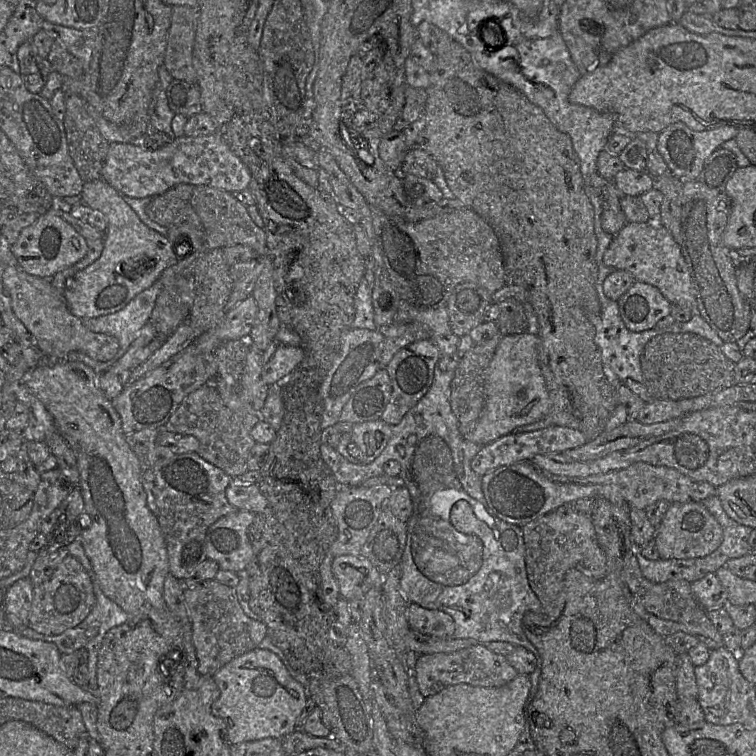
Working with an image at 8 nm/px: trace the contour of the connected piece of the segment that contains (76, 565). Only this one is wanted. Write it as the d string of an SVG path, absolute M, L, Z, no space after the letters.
M67 555L52 575L34 586L34 597L28 618L28 626L44 635L59 635L78 626L96 604L94 583L81 563Z

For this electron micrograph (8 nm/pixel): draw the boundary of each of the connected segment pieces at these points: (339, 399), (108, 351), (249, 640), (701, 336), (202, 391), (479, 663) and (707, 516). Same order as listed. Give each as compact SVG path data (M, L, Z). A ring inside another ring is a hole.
M350 329L342 335L339 352L318 389L324 404L321 418L322 430L340 422L344 406L354 395L359 385L371 379L380 370L380 345L383 341L384 335L379 329Z
M17 263L5 269L3 285L11 298L16 317L25 325L39 349L50 360L65 360L67 354L72 351L80 351L101 362L109 361L117 354L118 339L89 330L82 319L70 312L64 295L54 289L50 279L30 275L22 271Z
M216 579L184 585L184 597L192 625L192 642L198 660L198 672L203 677L212 677L233 658L260 646L268 636L265 622L249 617L241 604L236 587Z
M695 314L688 322L673 321L669 327L656 330L659 330L660 333L646 344L640 357L644 385L653 399L683 400L694 398L734 384L735 364L721 350L724 341L700 315Z
M211 382L189 394L162 428L196 437L200 441L197 453L202 458L221 468L229 476L240 477L248 471L251 449L256 443L251 436L251 430L261 420L261 414L229 409L223 403L216 385Z
M476 643L455 652L419 655L414 666L414 674L421 694L427 698L456 684L500 687L513 680L518 672L504 655L493 652L485 644Z
M689 500L685 503L671 503L656 527L654 540L660 559L700 558L720 546L722 528L701 502Z

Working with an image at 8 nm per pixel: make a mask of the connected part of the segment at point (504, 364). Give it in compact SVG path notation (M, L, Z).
M503 335L487 369L484 384L484 408L470 440L480 446L514 433L519 427L544 418L550 397L538 363L538 335Z

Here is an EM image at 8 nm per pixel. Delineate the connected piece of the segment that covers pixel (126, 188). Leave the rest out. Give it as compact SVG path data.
M216 132L206 136L175 137L167 145L155 150L144 148L139 143L110 143L101 176L120 194L134 198L154 197L178 184L204 185L234 193L248 189L251 182L249 168Z

